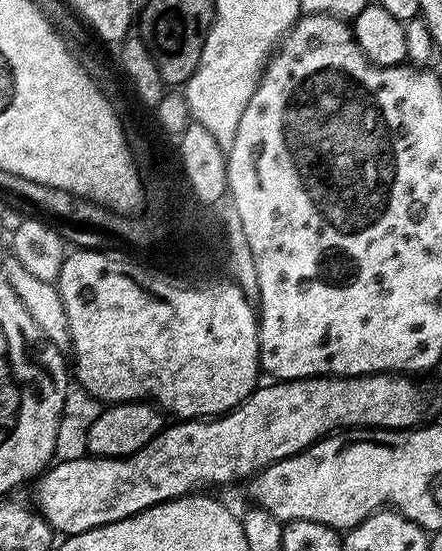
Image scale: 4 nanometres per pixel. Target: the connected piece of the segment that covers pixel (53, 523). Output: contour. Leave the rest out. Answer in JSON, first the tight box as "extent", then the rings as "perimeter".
{"extent":[34,373,426,535],"perimeter":[[[367,373],[364,377],[305,377],[299,381],[274,381],[273,383],[259,384],[253,393],[250,393],[243,401],[231,409],[229,413],[224,413],[220,417],[211,417],[209,419],[182,419],[177,423],[167,424],[161,433],[156,435],[156,439],[152,439],[152,443],[148,443],[144,447],[140,447],[140,451],[136,451],[131,457],[95,457],[93,455],[81,455],[82,457],[70,457],[67,461],[59,460],[57,463],[51,464],[37,478],[38,486],[34,489],[34,501],[39,513],[44,520],[54,529],[55,534],[69,535],[71,533],[83,533],[89,529],[95,529],[101,525],[108,523],[116,523],[120,519],[128,519],[132,515],[136,515],[140,511],[144,511],[153,505],[159,505],[165,501],[171,501],[177,497],[185,497],[193,494],[195,491],[206,491],[209,485],[230,485],[233,481],[245,482],[247,479],[259,473],[262,469],[266,469],[272,463],[276,463],[285,457],[296,455],[300,451],[304,451],[309,445],[322,438],[331,436],[335,431],[345,430],[347,427],[373,427],[376,429],[392,429],[395,431],[405,431],[415,428],[419,424],[418,421],[426,413],[426,397],[422,394],[422,389],[417,385],[417,380],[411,379],[406,375],[395,375],[393,373]]]}

